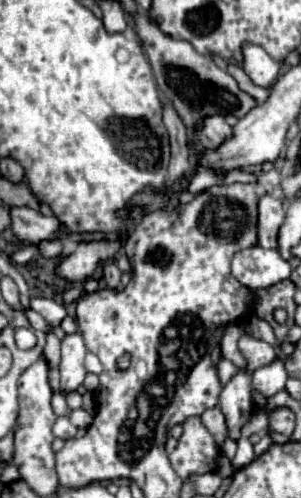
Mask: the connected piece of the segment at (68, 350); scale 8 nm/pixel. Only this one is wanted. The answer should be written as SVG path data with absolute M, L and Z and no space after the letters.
M80 333L66 335L62 339L62 363L60 363L60 389L64 393L76 391L86 375L84 369L84 355L86 355L86 345L82 341Z

